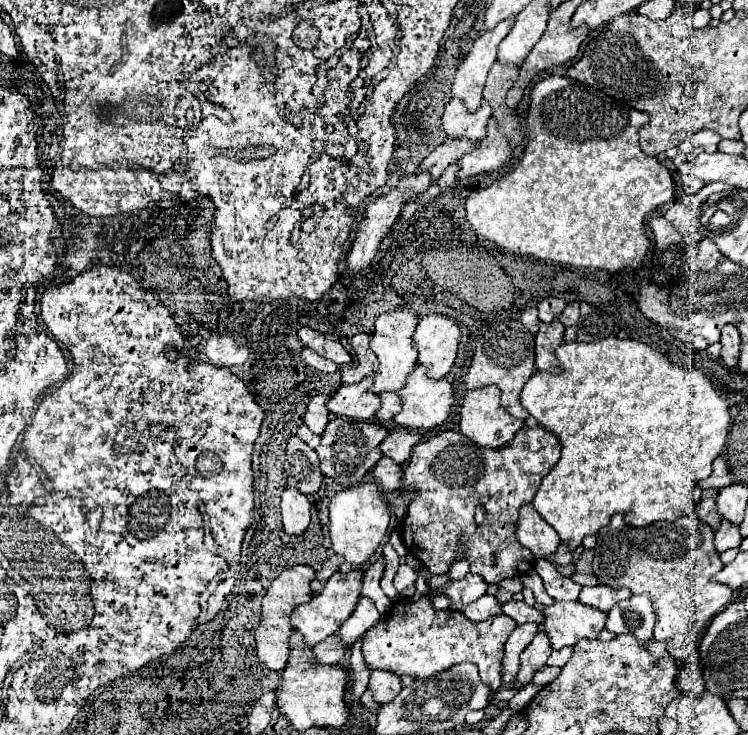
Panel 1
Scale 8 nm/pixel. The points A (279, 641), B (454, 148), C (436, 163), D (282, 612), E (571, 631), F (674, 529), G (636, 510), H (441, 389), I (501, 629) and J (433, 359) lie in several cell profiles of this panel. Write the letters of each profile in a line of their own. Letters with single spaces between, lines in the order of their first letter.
A D
B C
E
F
G
H
I
J

